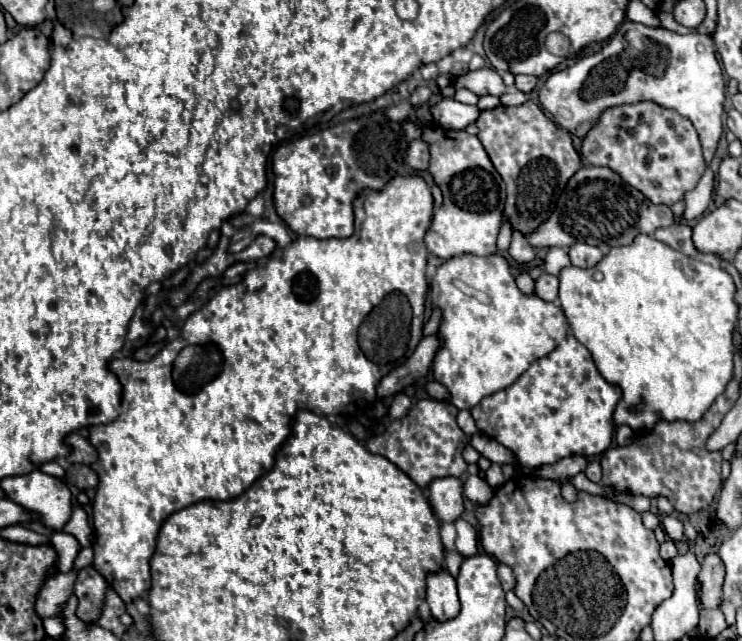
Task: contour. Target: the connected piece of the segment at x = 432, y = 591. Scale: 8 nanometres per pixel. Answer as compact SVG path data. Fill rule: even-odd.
M445 567L427 575L427 603L433 617L439 621L451 619L459 613L457 583Z

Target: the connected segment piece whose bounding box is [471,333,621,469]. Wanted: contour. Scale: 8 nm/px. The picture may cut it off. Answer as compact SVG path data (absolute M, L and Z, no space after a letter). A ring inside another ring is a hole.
M569 333L557 349L531 363L513 385L475 405L471 415L481 433L513 451L517 465L539 469L569 455L603 453L613 441L611 415L619 399L621 389L599 375L587 347Z

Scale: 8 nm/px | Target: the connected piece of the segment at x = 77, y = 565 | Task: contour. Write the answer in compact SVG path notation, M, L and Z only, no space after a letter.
M83 547L74 562L73 569L79 571L83 567L89 566L93 561L93 555L92 547Z

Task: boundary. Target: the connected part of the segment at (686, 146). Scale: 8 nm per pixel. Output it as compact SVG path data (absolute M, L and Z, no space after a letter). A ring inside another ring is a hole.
M639 101L605 109L599 115L599 121L583 137L581 155L591 165L613 169L651 203L669 207L683 199L685 193L693 191L707 169L693 123L675 109L665 109L655 101Z

